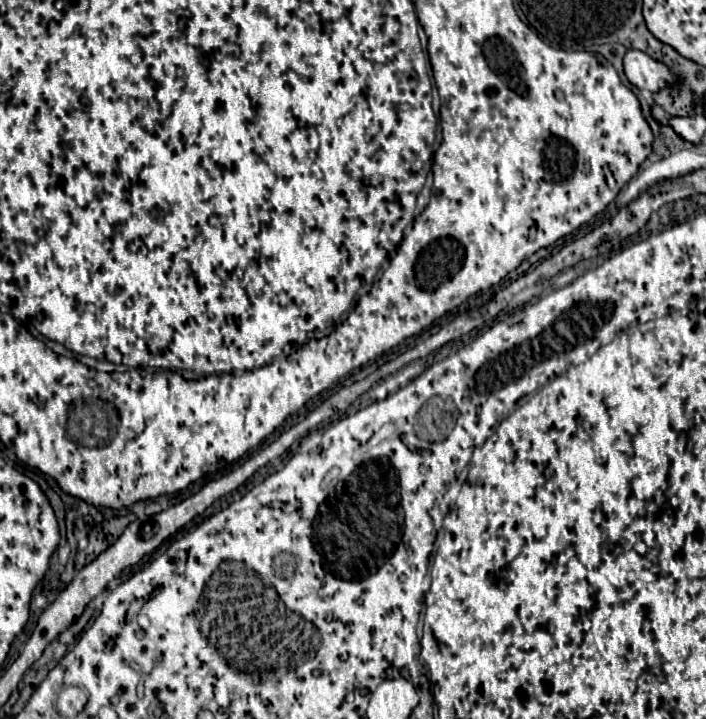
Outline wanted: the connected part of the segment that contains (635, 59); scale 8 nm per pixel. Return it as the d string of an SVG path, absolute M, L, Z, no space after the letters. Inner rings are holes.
M627 51L625 59L623 59L623 67L625 67L627 79L641 91L643 89L647 89L651 93L661 91L659 81L665 81L669 87L679 85L679 79L675 79L675 75L671 75L671 71L667 71L665 63L655 61L653 57L649 57L643 51Z

